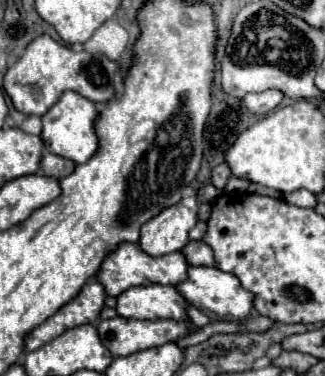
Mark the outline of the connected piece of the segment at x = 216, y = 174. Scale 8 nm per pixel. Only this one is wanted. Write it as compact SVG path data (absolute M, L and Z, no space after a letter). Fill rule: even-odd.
M220 163L220 165L216 165L214 169L212 169L212 183L222 191L224 189L224 185L226 185L226 179L230 177L230 169L228 169L228 165L226 163Z

